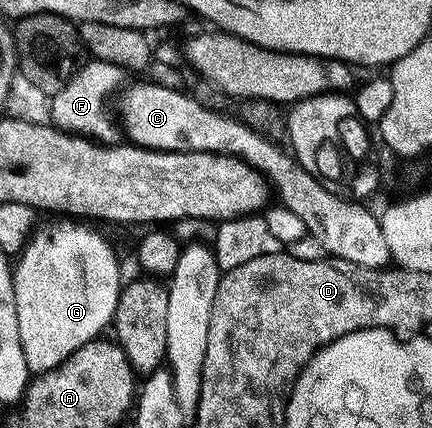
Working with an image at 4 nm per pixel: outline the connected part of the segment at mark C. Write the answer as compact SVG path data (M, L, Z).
M153 82L131 86L125 89L122 126L127 139L135 147L155 152L209 152L243 160L263 175L275 195L276 192L280 195L279 203L283 207L294 210L294 214L302 218L308 235L323 246L329 257L370 270L384 270L393 263L386 234L382 234L380 216L363 203L347 199L327 184L321 184L301 166L295 155L284 153L281 145L260 136L231 115L223 116L220 112L203 108L183 90L164 88Z

